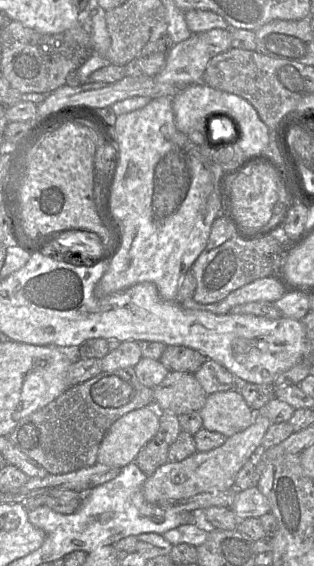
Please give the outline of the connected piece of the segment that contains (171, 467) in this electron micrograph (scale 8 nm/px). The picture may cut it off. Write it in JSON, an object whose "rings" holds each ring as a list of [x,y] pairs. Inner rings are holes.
{"rings":[[[257,412],[247,429],[228,437],[220,447],[207,452],[197,451],[180,462],[166,462],[145,481],[143,494],[146,501],[154,505],[174,504],[200,493],[225,491],[235,487],[239,470],[260,452],[263,437],[270,425],[270,420]]]}

